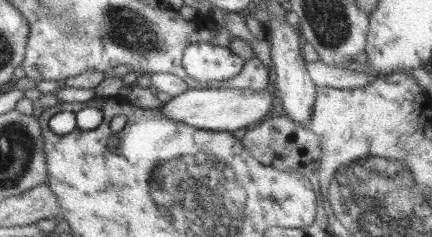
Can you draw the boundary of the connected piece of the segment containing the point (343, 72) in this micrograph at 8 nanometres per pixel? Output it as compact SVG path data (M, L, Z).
M319 60L306 62L306 69L315 86L352 89L364 87L371 80L367 73L327 66Z

